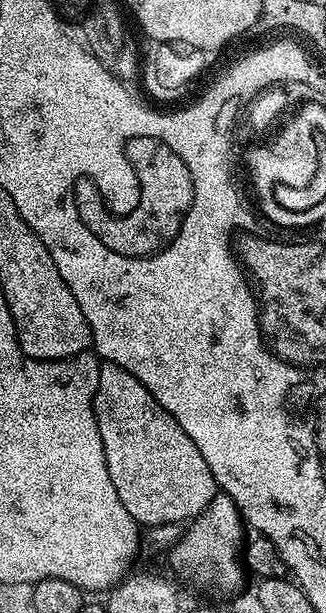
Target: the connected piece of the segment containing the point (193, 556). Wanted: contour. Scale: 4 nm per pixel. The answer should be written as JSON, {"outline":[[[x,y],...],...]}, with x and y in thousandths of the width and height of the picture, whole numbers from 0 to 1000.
{"outline":[[[663,806],[610,842],[583,850],[586,863],[552,873],[521,896],[525,920],[561,940],[613,940],[672,966],[721,966],[745,953],[752,927],[739,918],[739,896],[752,886],[752,850],[727,825],[681,806]]]}

